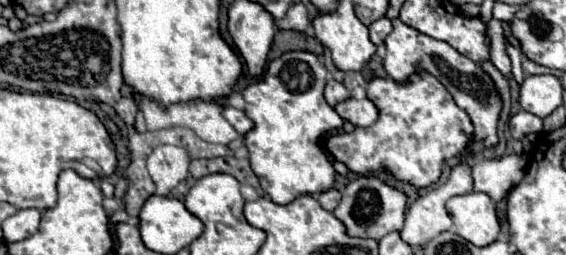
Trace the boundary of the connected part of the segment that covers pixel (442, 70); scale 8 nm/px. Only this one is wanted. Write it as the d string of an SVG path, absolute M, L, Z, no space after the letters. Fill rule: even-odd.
M399 18L393 20L393 32L385 38L385 48L387 48L387 54L383 58L383 66L393 80L403 82L415 70L431 72L453 94L459 108L463 108L469 114L469 118L475 126L475 138L481 138L483 146L497 144L497 118L499 118L499 110L501 110L501 98L495 90L493 80L481 70L479 64L471 62L467 56L463 56L455 48L447 46L447 42L439 42L439 40L425 36L425 34L417 32L415 28L403 24Z

